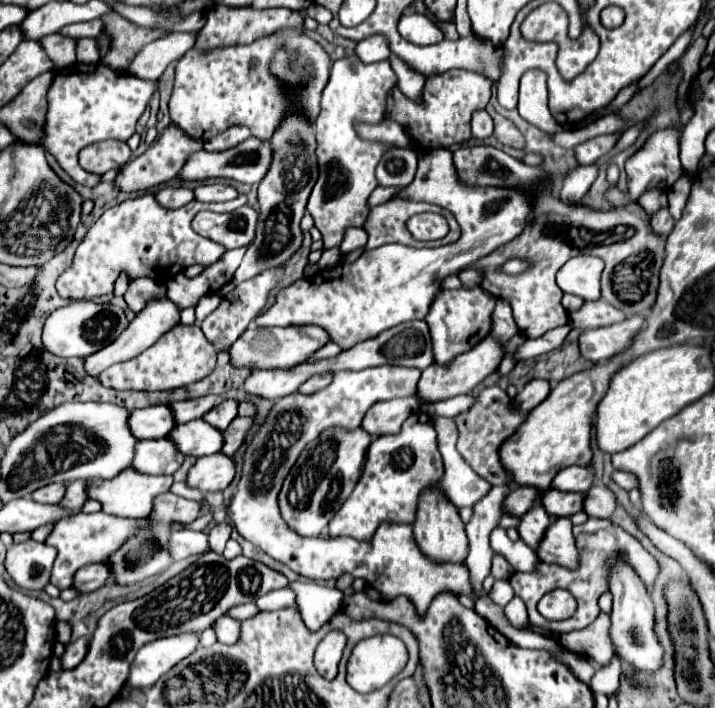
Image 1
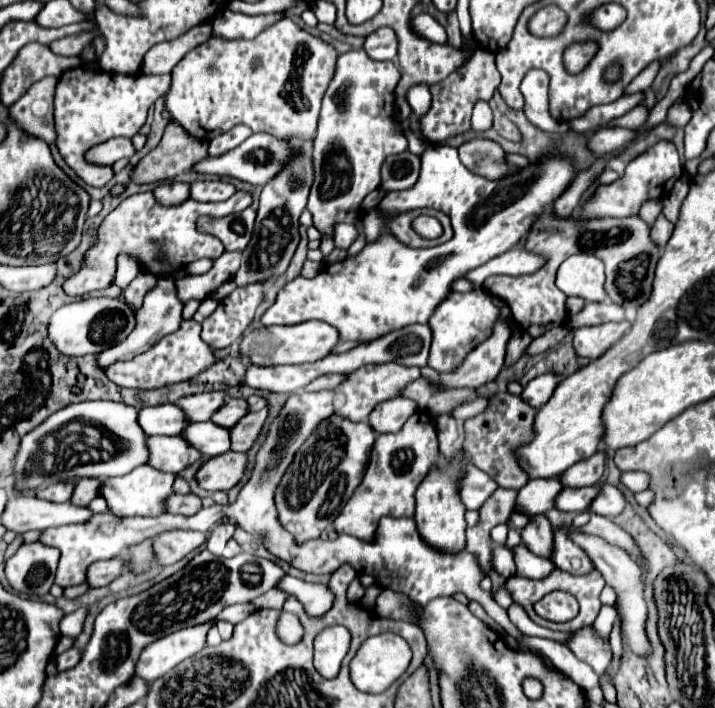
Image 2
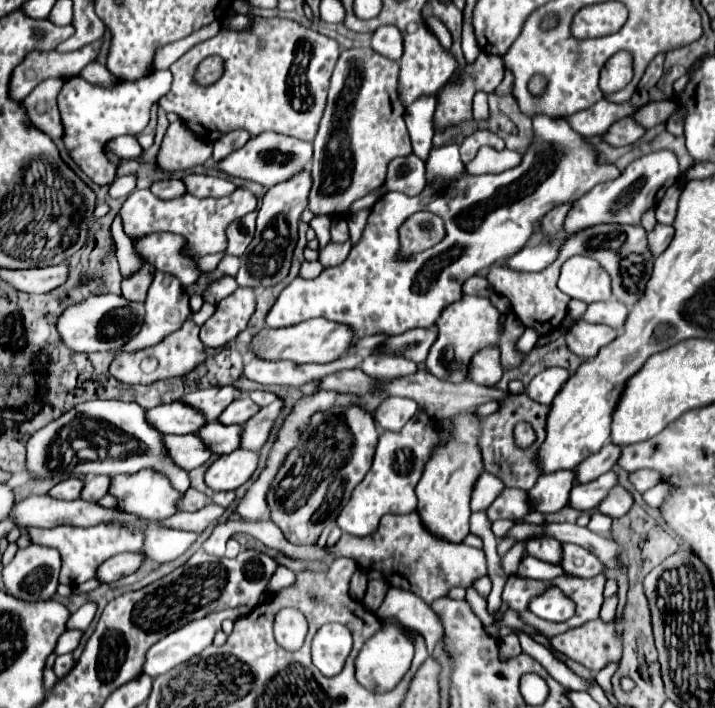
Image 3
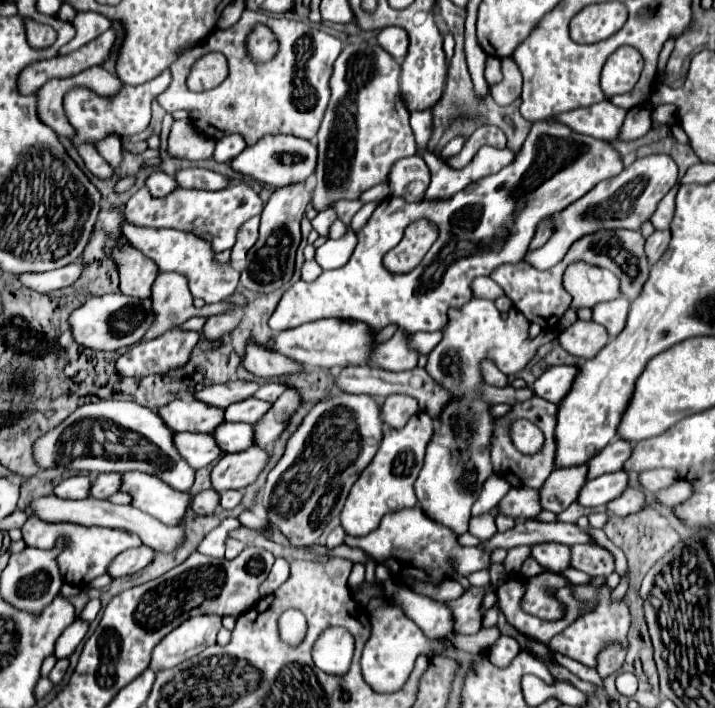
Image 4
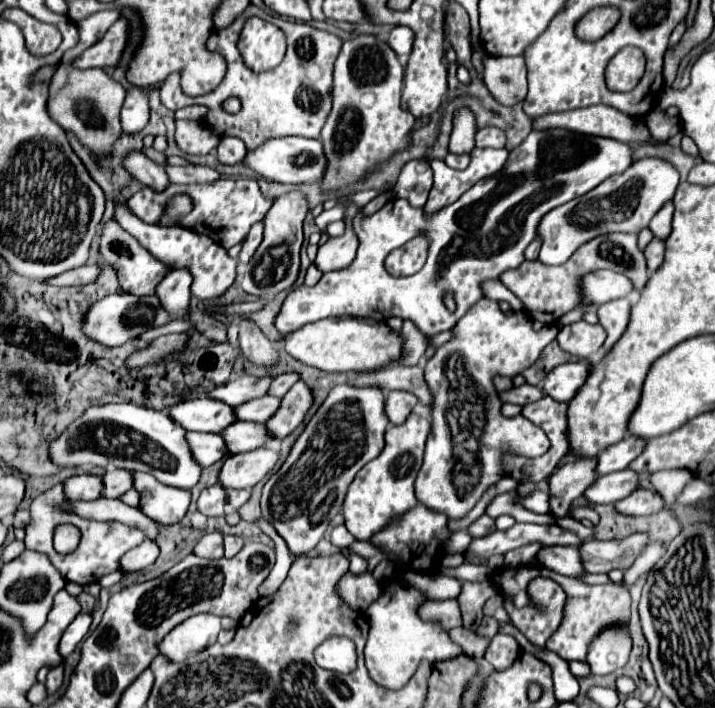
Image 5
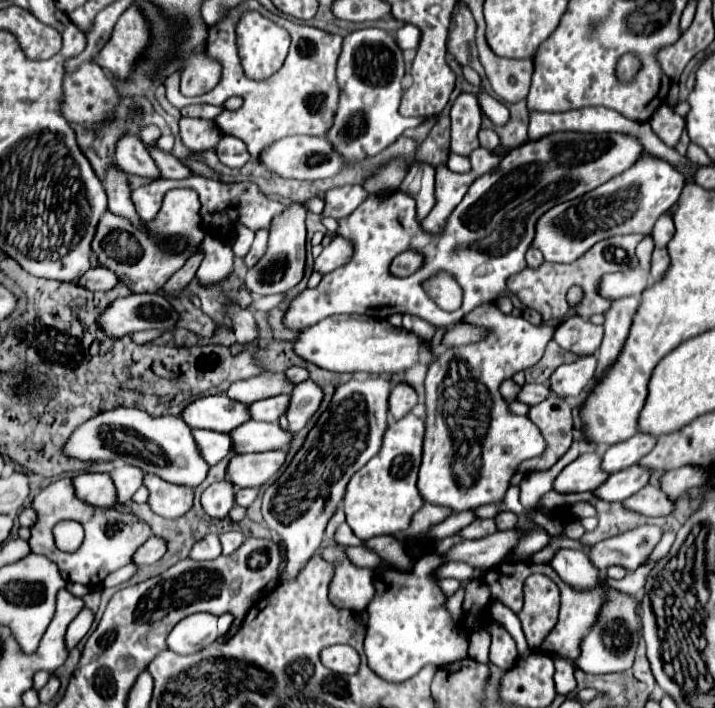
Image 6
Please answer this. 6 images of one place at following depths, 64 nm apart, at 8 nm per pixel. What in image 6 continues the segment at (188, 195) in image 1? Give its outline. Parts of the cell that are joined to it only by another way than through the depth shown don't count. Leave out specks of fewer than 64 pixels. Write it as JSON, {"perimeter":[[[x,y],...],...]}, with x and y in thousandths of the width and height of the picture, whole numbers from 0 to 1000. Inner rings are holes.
{"perimeter":[[[173,189],[162,201],[162,232],[171,234],[179,246],[193,246],[193,249],[213,249],[221,251],[221,237],[215,234],[215,226],[210,223],[201,201],[187,192],[187,189]]]}

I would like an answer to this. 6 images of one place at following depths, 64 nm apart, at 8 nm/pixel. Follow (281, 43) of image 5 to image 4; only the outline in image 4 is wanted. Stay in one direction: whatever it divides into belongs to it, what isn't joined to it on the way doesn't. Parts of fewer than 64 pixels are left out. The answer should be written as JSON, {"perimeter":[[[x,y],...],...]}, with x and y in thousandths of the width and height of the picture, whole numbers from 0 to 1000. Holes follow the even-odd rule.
{"perimeter":[[[358,34],[344,54],[344,71],[358,90],[378,88],[389,73],[389,54],[375,37]]]}

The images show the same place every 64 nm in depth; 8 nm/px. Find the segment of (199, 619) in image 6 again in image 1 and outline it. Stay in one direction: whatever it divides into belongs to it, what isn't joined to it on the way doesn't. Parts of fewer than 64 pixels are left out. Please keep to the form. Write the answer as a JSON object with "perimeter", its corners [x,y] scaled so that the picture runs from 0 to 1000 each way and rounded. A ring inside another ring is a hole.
{"perimeter":[[[348,850],[322,860],[316,869],[340,877],[357,870],[361,864],[364,864],[364,862],[358,856],[357,850]],[[257,893],[204,910],[187,929],[179,966],[190,972],[210,972],[227,952],[243,944],[252,932],[266,927],[280,912],[280,895]]]}

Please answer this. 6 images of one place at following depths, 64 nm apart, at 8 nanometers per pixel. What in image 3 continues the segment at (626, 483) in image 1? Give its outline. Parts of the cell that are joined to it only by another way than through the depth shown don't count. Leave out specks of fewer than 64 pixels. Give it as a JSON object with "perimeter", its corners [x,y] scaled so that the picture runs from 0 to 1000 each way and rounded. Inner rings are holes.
{"perimeter":[[[892,664],[892,667],[881,669],[881,681],[887,684],[887,689],[892,695],[903,695],[926,681],[926,669],[917,664]]]}

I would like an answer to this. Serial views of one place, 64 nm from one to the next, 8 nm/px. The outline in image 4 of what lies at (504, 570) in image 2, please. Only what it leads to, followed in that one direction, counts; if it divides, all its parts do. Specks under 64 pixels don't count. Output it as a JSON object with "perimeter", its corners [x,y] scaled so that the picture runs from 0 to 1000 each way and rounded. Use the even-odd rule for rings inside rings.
{"perimeter":[[[724,771],[724,774],[713,777],[710,785],[708,785],[708,791],[705,791],[708,808],[710,811],[724,811],[736,788],[741,788],[741,771]]]}

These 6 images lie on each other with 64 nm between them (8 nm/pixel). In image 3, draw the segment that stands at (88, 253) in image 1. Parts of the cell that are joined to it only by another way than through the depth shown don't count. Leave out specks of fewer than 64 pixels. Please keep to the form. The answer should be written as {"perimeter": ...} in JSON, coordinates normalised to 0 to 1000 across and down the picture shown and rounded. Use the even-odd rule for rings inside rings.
{"perimeter":[[[330,266],[324,274],[310,280],[277,280],[271,274],[257,271],[241,282],[224,282],[210,268],[187,268],[173,291],[168,294],[173,328],[182,336],[199,336],[213,328],[246,328],[260,333],[263,339],[263,359],[269,362],[288,362],[313,356],[319,347],[316,325],[324,314],[355,299],[361,291],[361,280],[341,266]]]}

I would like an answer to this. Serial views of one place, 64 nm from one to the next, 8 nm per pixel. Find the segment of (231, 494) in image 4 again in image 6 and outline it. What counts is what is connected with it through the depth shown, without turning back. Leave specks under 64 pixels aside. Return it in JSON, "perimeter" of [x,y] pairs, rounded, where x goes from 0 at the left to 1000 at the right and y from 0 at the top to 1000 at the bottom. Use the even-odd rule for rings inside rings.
{"perimeter":[[[336,689],[330,692],[330,712],[350,715],[361,701],[361,689]]]}

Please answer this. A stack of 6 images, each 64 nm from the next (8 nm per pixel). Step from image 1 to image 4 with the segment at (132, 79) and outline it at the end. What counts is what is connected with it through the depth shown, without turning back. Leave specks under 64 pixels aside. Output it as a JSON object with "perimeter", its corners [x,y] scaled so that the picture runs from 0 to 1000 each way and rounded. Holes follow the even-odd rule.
{"perimeter":[[[232,99],[229,105],[224,105],[221,110],[199,119],[199,121],[171,121],[168,133],[162,138],[140,138],[137,133],[131,133],[129,127],[123,124],[103,124],[98,127],[98,133],[92,133],[92,144],[90,144],[90,153],[92,153],[92,164],[98,169],[98,175],[106,181],[106,195],[101,198],[112,215],[112,220],[117,223],[120,229],[120,237],[140,249],[140,251],[151,251],[157,246],[157,237],[154,232],[148,232],[143,226],[143,220],[134,215],[131,209],[131,198],[143,198],[145,192],[157,189],[157,186],[165,186],[171,192],[187,192],[187,189],[196,189],[199,184],[207,181],[210,175],[210,144],[235,124],[238,119],[238,102]]]}

